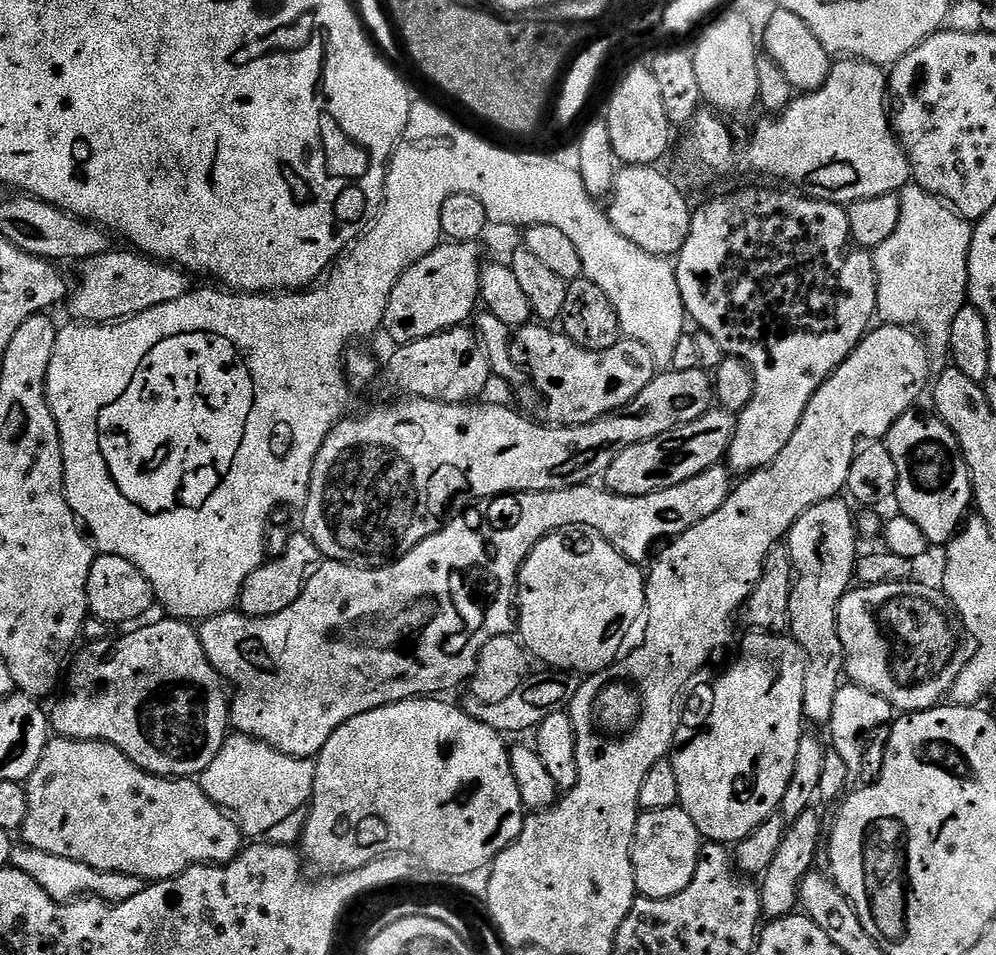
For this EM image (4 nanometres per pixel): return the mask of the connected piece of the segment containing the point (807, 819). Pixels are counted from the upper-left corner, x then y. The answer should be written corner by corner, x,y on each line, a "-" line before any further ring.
809,810
802,814
802,818
794,818
794,822
787,825
784,837
778,846
778,854
774,854
774,862
762,874
764,881
759,881
760,910
769,921
781,920
784,916
791,916
797,911
800,903
800,887
804,877
813,871
816,855
822,852
822,836
824,824
816,810

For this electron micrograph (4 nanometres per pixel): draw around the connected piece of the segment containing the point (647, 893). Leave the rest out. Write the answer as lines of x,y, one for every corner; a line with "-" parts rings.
682,807
641,811
632,843
632,865
637,893
645,900
665,900
682,894
694,878
702,837
698,826

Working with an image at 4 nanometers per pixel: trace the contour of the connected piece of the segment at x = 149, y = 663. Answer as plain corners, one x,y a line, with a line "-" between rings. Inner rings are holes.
163,619
157,624
133,627
128,630
133,632
117,640
97,640
84,646
88,648
80,653
77,651
76,661
75,656
71,661
72,669
70,664
66,672
68,693
56,709
51,709
50,728
65,740
101,740
112,744
152,776
196,778
214,762
230,735
230,692
224,677
216,673
206,658
199,631
187,620

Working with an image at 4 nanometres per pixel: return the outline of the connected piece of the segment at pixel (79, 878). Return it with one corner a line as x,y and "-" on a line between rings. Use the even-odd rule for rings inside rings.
16,846
12,850
11,867
22,870
22,874
30,874
52,900
71,902
84,897
107,900
109,904
121,904
146,887
139,876
122,874
121,872
103,872
94,866
86,866
86,862
78,862
74,858
62,858
58,854
46,854
46,850
34,850
27,846

